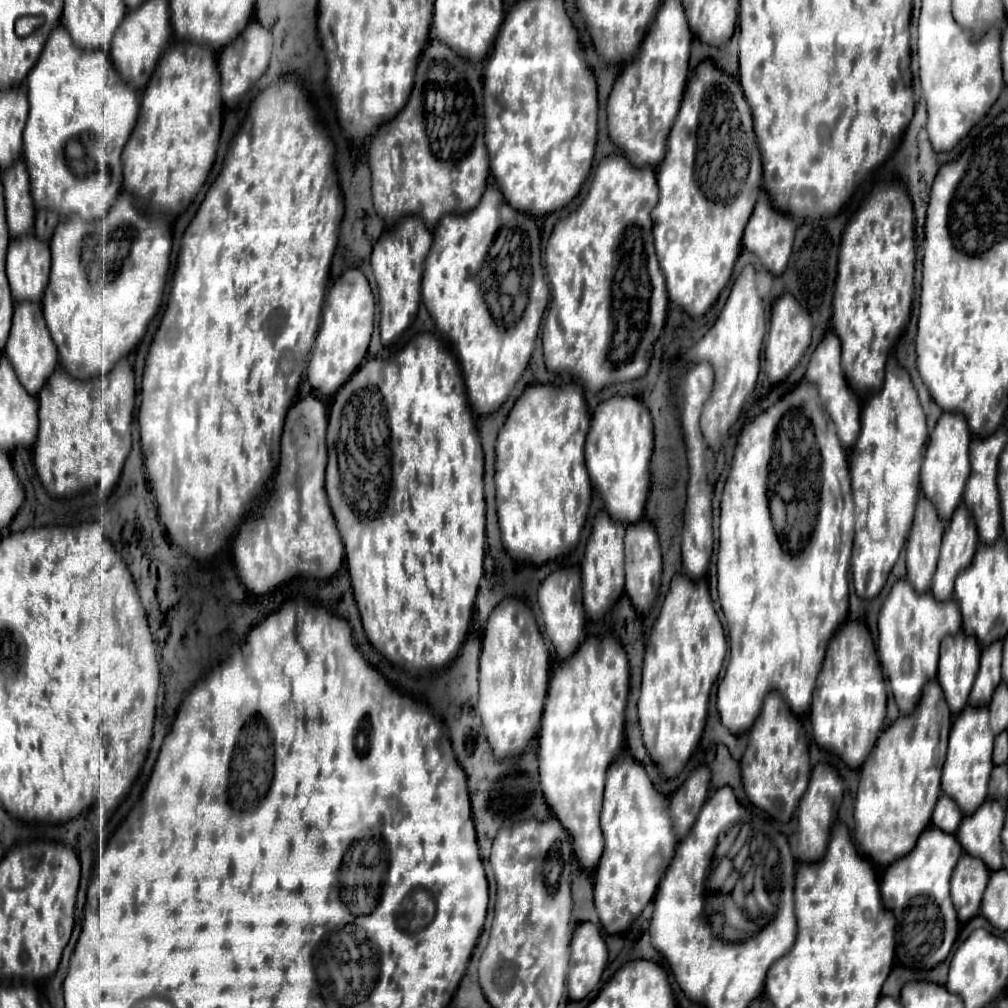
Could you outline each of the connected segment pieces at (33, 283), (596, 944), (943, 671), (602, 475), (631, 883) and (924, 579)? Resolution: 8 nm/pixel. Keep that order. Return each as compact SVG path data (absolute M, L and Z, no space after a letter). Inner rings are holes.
M34 235L14 239L8 247L6 273L16 303L40 301L50 275L50 247Z
M592 923L578 925L570 945L568 997L572 1001L582 1001L598 987L606 961L608 951L598 927Z
M958 633L942 641L938 683L944 691L952 717L958 717L958 713L968 705L968 695L978 673L978 659L980 647L974 639L966 639L966 635Z
M616 397L598 405L586 439L586 467L594 489L600 493L606 513L626 525L644 517L650 489L650 457L654 449L652 419L648 409L632 397Z
M628 753L608 769L600 823L606 847L598 871L594 871L594 903L602 927L610 935L618 935L626 931L652 901L678 843L672 833L668 797L654 789L644 767Z
M920 495L916 503L914 523L906 543L908 579L916 591L930 591L942 535L942 521L938 519L934 505L924 495Z

